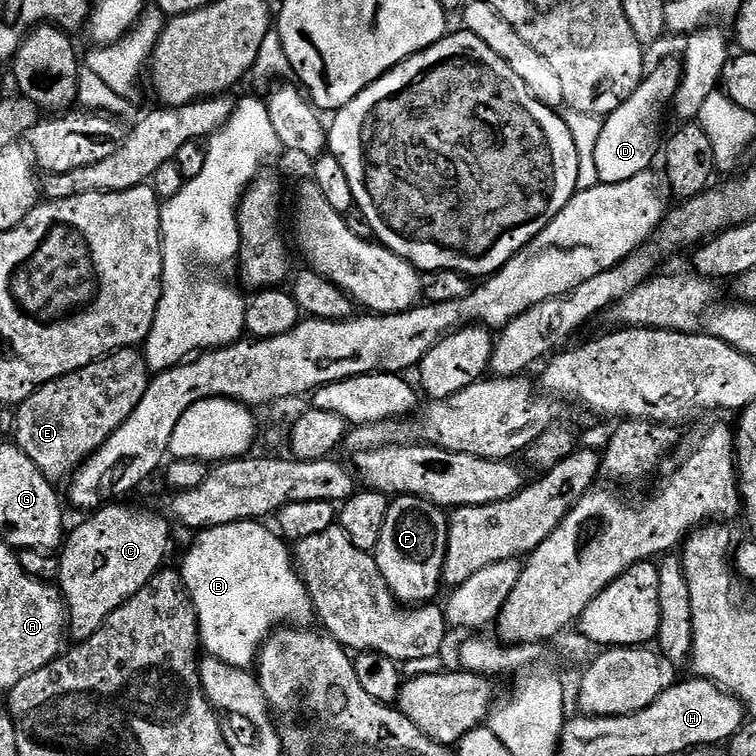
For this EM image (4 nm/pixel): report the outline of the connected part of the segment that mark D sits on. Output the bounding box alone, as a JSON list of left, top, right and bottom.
[595,55,684,184]

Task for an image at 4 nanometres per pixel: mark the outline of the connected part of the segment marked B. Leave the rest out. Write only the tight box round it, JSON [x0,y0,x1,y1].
[182,520,314,670]

